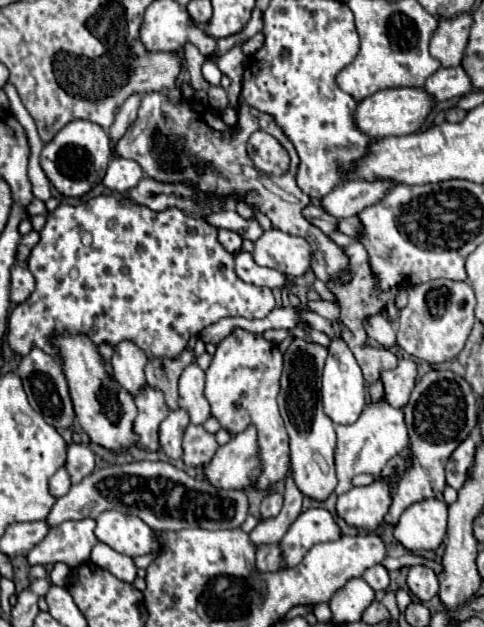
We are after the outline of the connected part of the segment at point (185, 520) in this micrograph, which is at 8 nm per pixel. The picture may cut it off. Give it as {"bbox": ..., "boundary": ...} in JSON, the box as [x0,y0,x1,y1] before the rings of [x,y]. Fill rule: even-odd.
{"bbox":[47,461,247,531],"boundary":[[[141,461],[127,465],[109,465],[87,475],[69,493],[59,497],[47,515],[47,525],[55,527],[69,519],[97,517],[113,509],[143,519],[155,531],[179,531],[187,527],[235,529],[247,517],[247,497],[243,491],[217,489],[207,481],[197,481],[185,471],[163,461]]]}

